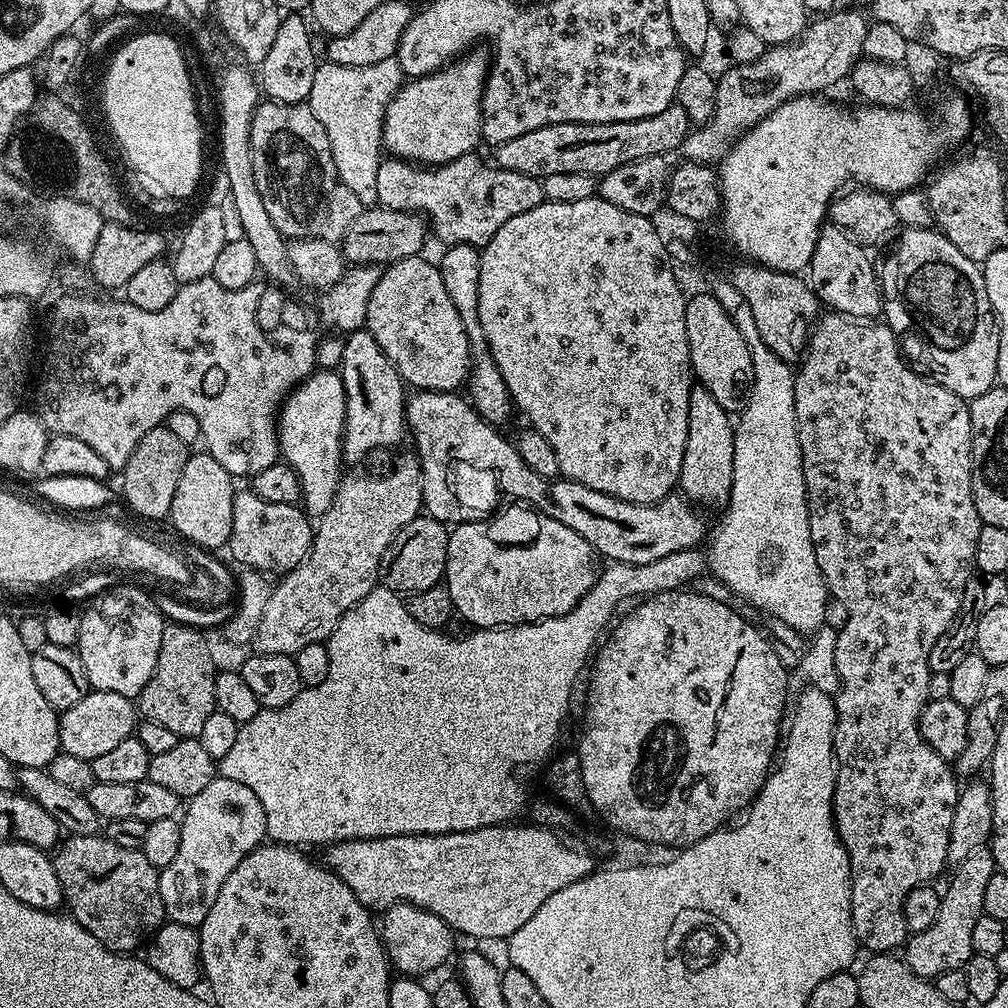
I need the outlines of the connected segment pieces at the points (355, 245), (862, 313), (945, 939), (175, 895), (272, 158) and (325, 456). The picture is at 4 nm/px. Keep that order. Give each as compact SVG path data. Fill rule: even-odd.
M368 206L358 214L358 218L354 218L350 230L346 230L342 241L342 251L349 265L387 266L402 258L421 255L425 251L424 239L429 239L429 236L430 229L425 217L417 213Z
M825 226L820 229L806 276L825 309L865 322L881 315L884 298L880 291L878 268L872 265L867 255L871 256L864 245L856 243L841 228Z
M987 847L979 848L974 854L970 854L970 858L955 865L956 873L949 878L948 889L943 889L940 897L938 918L934 918L934 923L926 926L926 930L915 933L903 949L902 959L910 966L910 970L914 970L914 974L935 978L943 972L961 970L967 964L974 954L971 948L974 926L984 914L982 893L986 891L986 885L997 870L996 859Z
M219 774L212 777L210 786L198 790L187 801L180 820L182 842L178 842L178 855L170 866L159 869L160 893L165 917L173 924L196 928L210 914L222 882L242 862L247 852L261 847L268 836L266 814L258 794L242 782L234 782Z
M269 99L257 103L250 122L250 150L254 182L258 186L258 194L262 194L266 214L270 214L270 222L274 222L274 226L278 226L280 233L289 241L319 237L328 209L326 197L338 181L334 154L330 154L330 138L326 138L326 126L314 118L314 110L310 110L307 103L283 104Z
M317 370L292 389L278 417L280 456L300 479L302 504L309 513L325 512L340 487L344 439L344 387L339 371Z

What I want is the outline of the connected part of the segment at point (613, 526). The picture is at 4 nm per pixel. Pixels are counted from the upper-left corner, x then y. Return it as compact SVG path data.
M413 391L407 397L404 414L420 462L423 511L445 526L487 517L493 511L492 491L497 484L516 499L513 501L535 508L562 522L562 526L570 526L574 534L582 534L608 562L649 564L666 554L697 547L704 536L703 518L683 495L673 494L656 504L631 504L573 480L547 480L534 474L522 462L515 443L509 437L507 440L497 425L483 420L471 403L456 392Z

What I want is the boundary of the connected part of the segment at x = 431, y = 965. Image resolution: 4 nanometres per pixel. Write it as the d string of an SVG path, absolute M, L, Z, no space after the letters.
M392 904L383 909L384 925L379 925L378 931L384 942L384 954L388 963L396 968L401 977L424 978L427 972L440 968L448 960L452 952L454 933L438 914L430 914L430 910L419 908L413 904Z

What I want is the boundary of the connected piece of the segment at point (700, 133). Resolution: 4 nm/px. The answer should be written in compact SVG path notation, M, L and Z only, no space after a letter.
M829 11L827 14L813 19L797 40L792 40L788 44L774 44L765 47L764 53L757 60L745 64L733 63L721 76L718 76L716 105L712 108L712 117L689 131L688 137L679 146L679 159L681 161L693 160L695 164L715 165L724 159L728 149L748 129L754 127L762 118L766 118L766 114L774 111L786 99L797 94L818 94L824 90L822 88L834 87L839 80L847 81L852 67L864 54L863 43L870 20L860 12L836 11Z

